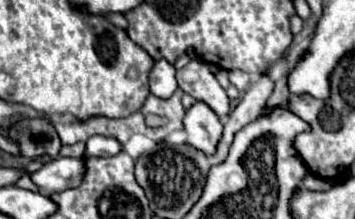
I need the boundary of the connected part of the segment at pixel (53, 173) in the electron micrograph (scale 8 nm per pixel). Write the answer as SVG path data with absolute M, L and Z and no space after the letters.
M58 157L54 161L48 161L42 165L42 169L38 169L36 173L32 173L32 181L38 185L38 189L42 193L60 193L66 191L70 187L82 183L86 173L86 161L84 159L70 159L70 157Z

